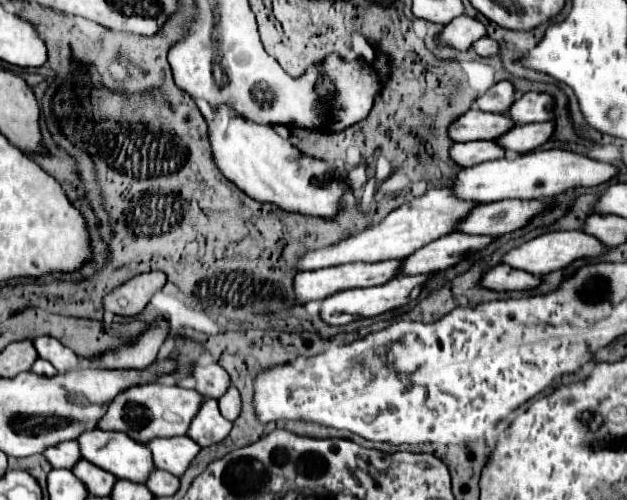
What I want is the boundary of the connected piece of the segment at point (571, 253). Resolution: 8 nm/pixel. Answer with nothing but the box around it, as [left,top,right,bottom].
[504,231,608,275]

